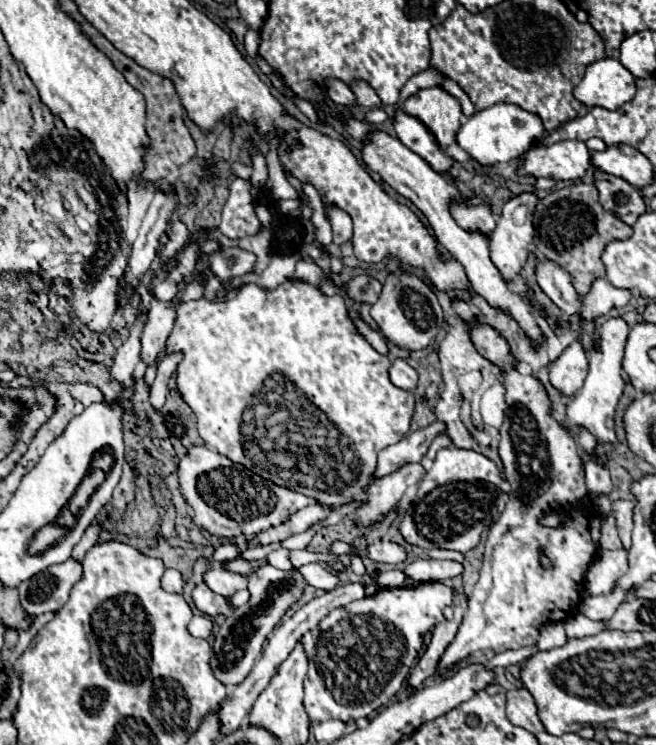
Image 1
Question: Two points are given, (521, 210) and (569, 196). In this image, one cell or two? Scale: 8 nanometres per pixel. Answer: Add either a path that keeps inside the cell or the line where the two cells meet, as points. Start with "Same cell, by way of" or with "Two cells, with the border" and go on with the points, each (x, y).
Two cells, with the border (534, 250), (533, 214), (535, 206), (537, 205), (538, 199), (540, 197)

